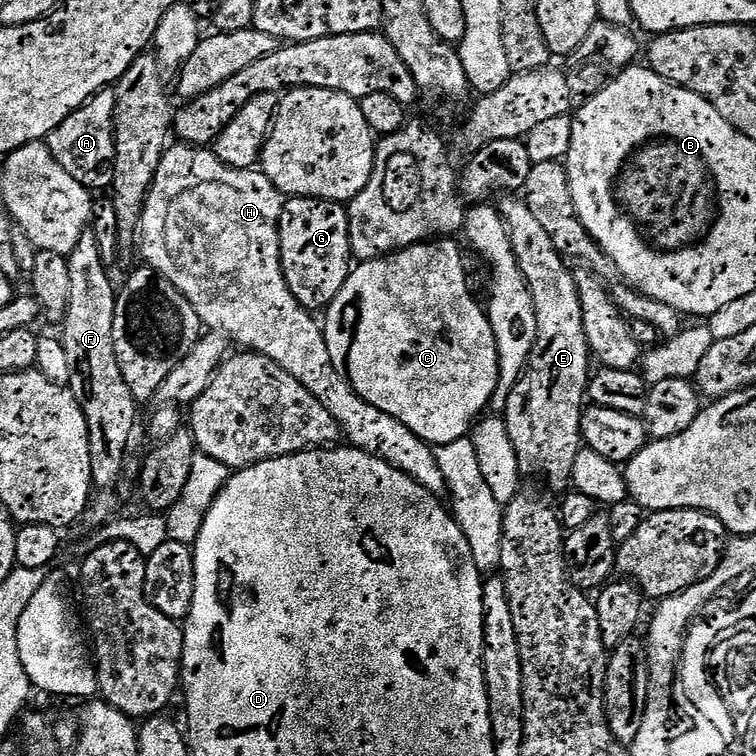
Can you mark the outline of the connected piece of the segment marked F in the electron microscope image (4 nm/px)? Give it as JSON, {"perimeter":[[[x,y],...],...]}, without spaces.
{"perimeter":[[[89,230],[78,238],[78,246],[67,256],[70,266],[70,306],[62,325],[64,349],[70,358],[72,379],[70,387],[80,397],[84,407],[92,455],[92,479],[95,487],[108,490],[120,480],[128,464],[128,447],[136,432],[138,405],[130,386],[122,378],[114,346],[114,314],[116,313],[117,285],[112,285],[100,240]]]}

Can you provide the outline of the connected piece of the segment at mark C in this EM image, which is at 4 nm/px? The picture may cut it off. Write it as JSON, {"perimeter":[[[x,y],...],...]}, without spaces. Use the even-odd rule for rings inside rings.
{"perimeter":[[[437,238],[402,248],[390,256],[357,263],[328,305],[328,317],[322,320],[330,358],[352,383],[354,391],[370,406],[378,406],[390,418],[398,418],[402,426],[410,426],[418,438],[433,446],[465,439],[485,411],[483,408],[491,405],[500,382],[500,359],[492,323],[468,289],[464,256],[454,241]]]}

